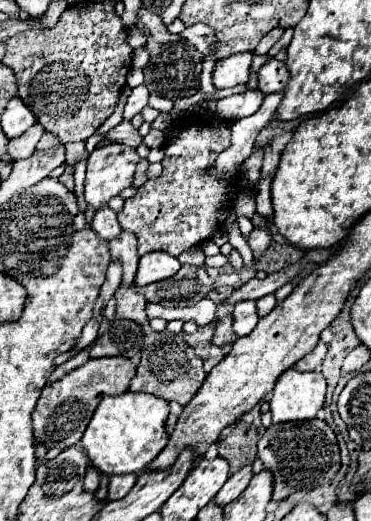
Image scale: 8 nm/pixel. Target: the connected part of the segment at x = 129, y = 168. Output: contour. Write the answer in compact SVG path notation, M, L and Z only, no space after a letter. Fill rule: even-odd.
M112 143L112 145L106 145L106 147L94 149L90 159L88 159L88 167L86 167L86 189L84 189L86 203L92 205L94 209L100 209L112 197L120 195L122 189L130 187L132 181L134 181L138 161L140 161L140 157L138 157L136 149L132 149L128 145Z

